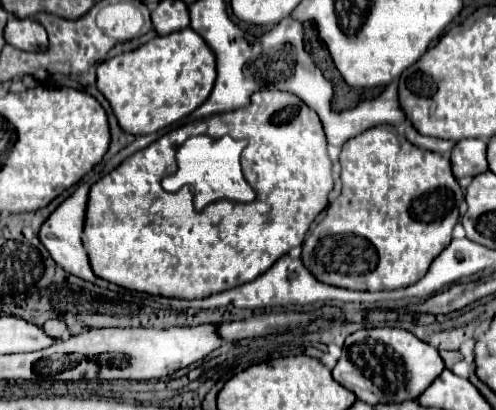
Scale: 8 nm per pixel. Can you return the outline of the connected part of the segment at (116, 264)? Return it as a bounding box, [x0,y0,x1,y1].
[85,89,331,299]

